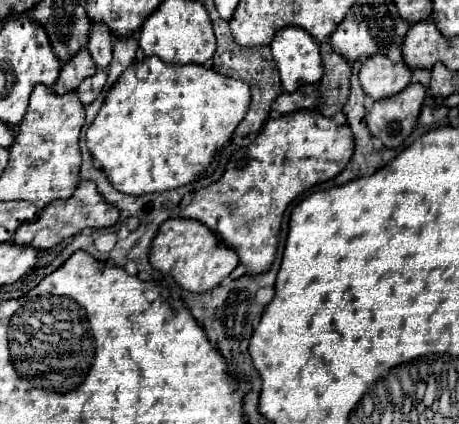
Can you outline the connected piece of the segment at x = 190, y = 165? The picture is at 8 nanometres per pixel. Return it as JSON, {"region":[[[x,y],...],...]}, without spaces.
{"region":[[[157,56],[138,62],[136,76],[135,67],[131,65],[109,89],[99,115],[87,129],[87,147],[91,155],[101,163],[111,183],[127,195],[163,193],[193,183],[213,163],[215,155],[225,147],[235,127],[243,121],[251,103],[249,85],[195,63],[167,65]]]}

